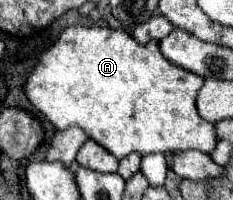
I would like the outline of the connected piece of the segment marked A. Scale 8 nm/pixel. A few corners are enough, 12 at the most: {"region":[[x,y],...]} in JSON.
{"region":[[69,26],[25,82],[119,160],[211,154],[203,78],[157,42]]}

